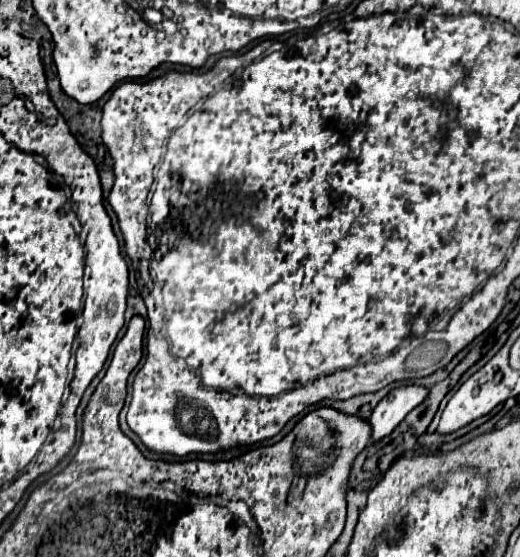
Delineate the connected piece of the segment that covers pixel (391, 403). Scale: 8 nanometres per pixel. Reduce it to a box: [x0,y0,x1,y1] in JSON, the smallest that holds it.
[369,386,429,440]

